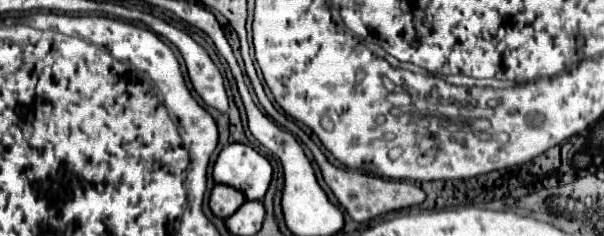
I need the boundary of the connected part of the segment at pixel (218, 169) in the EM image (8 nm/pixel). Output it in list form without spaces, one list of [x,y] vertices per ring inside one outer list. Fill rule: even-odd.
[[[228,144],[216,158],[214,180],[216,184],[238,188],[246,200],[260,200],[270,186],[272,166],[254,148],[246,144]]]

